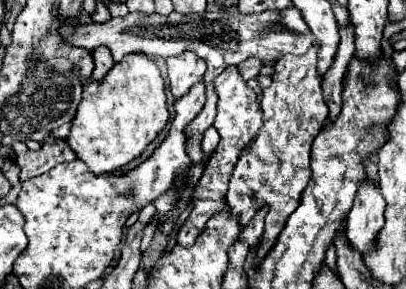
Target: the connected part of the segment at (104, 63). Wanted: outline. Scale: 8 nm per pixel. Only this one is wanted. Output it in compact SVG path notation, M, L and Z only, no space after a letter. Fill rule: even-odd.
M105 46L95 48L91 54L93 54L93 60L95 60L95 70L93 70L91 78L93 80L101 80L105 76L105 72L109 72L113 68L113 64L115 64L113 56L111 56L109 48L105 48Z

